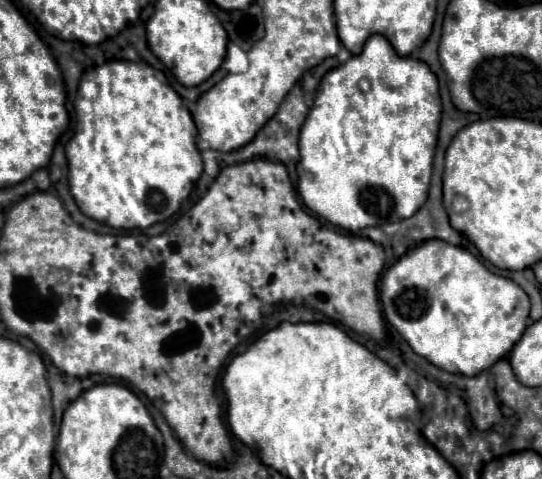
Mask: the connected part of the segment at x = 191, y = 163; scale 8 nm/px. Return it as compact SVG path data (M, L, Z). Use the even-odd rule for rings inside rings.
M109 60L87 70L79 84L76 115L76 133L66 145L66 157L70 193L84 215L114 229L146 229L180 209L202 173L202 157L194 143L192 115L162 71L145 62L127 60ZM100 93L110 93L110 99L100 103Z

